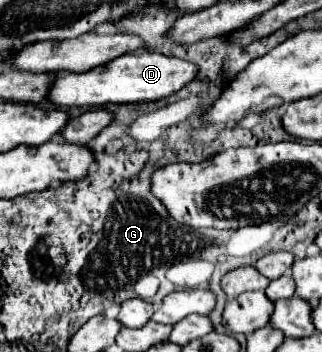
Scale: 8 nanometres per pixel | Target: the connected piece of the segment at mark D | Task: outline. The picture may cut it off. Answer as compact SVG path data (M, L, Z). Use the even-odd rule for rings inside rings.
M122 54L108 62L106 66L98 66L86 74L58 74L48 88L46 100L54 106L70 108L70 106L104 106L104 104L128 104L128 102L150 102L176 94L184 84L196 78L196 66L186 60L168 58L164 54Z

